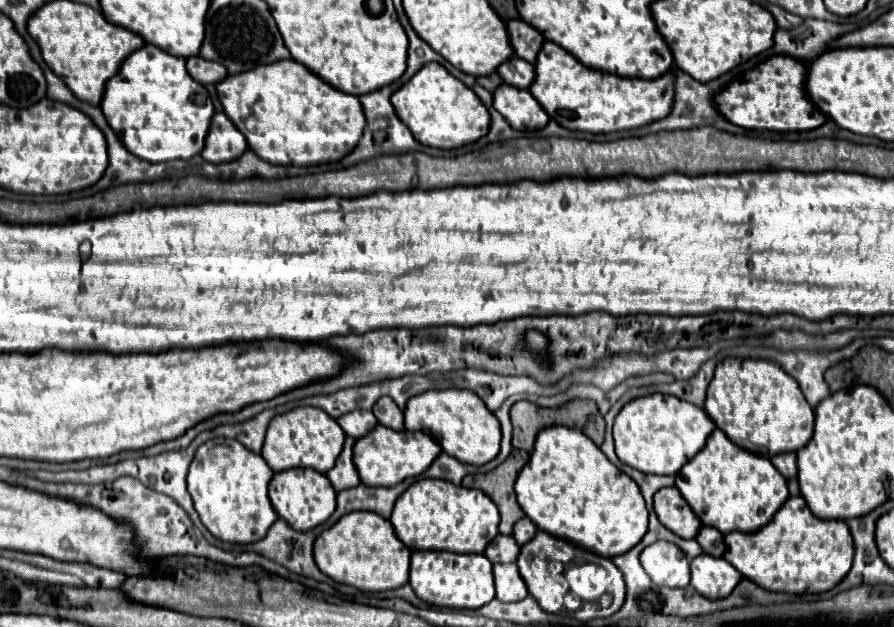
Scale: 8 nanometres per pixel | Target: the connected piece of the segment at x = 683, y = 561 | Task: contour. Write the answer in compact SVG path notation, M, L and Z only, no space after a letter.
M656 541L644 547L640 561L654 585L688 587L690 583L690 561L686 553L670 541Z

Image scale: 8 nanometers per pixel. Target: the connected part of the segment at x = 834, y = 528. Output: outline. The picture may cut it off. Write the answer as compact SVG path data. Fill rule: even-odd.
M790 497L780 507L780 511L772 517L772 521L768 525L760 527L758 531L752 531L752 533L732 531L732 533L724 535L724 541L726 541L724 559L728 563L736 565L736 569L740 569L740 573L744 577L752 577L752 581L756 581L758 585L764 585L764 589L796 593L796 595L822 593L822 591L836 587L844 579L844 575L850 571L852 557L854 557L854 543L852 543L848 525L842 519L816 517L808 509L804 497Z

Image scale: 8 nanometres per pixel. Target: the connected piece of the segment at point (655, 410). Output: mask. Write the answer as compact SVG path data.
M654 393L636 397L622 407L614 421L616 455L626 465L656 475L676 475L706 443L708 435L716 429L714 421L704 409L682 401L674 395Z

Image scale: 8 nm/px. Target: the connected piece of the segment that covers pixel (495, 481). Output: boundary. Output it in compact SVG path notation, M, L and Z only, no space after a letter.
M512 449L512 453L508 455L508 461L504 461L504 465L498 465L490 473L476 475L476 479L474 479L474 487L484 491L498 505L498 511L502 517L500 519L502 535L512 535L514 523L524 517L524 511L516 501L514 481L518 477L520 469L528 463L528 459L530 459L528 451Z

